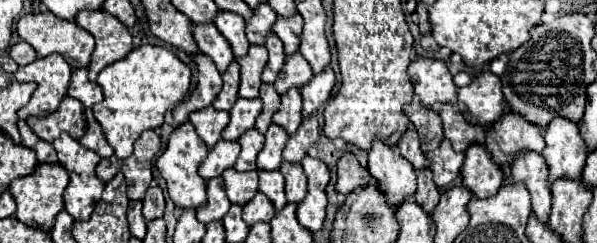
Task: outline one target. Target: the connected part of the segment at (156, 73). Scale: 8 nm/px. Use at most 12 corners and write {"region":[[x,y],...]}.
{"region":[[150,44],[98,74],[92,110],[118,158],[190,90]]}

